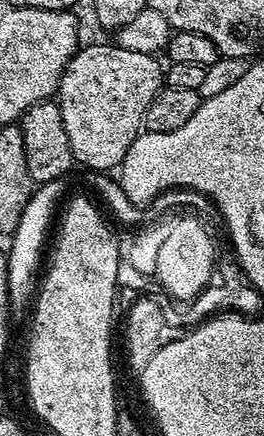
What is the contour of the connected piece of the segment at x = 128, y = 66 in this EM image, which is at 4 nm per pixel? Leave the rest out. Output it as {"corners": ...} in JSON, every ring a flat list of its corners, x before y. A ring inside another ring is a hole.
{"corners":[[110,42,79,47,68,62,66,71,62,73,62,81,58,84,56,102,62,111,64,130,68,130,68,142,75,161,83,164,86,170,109,173,121,165,124,154,128,154,128,146,132,146,139,132,143,131,152,98,156,98,164,86,164,68,158,65,158,59,157,55,140,54]]}

